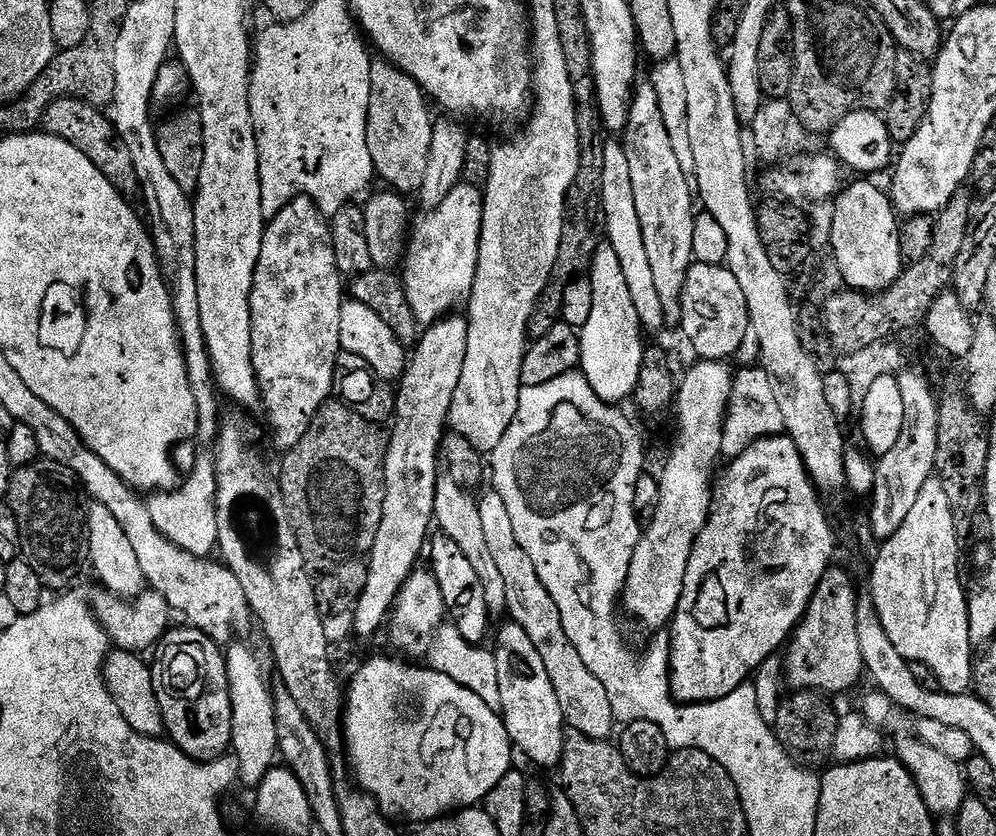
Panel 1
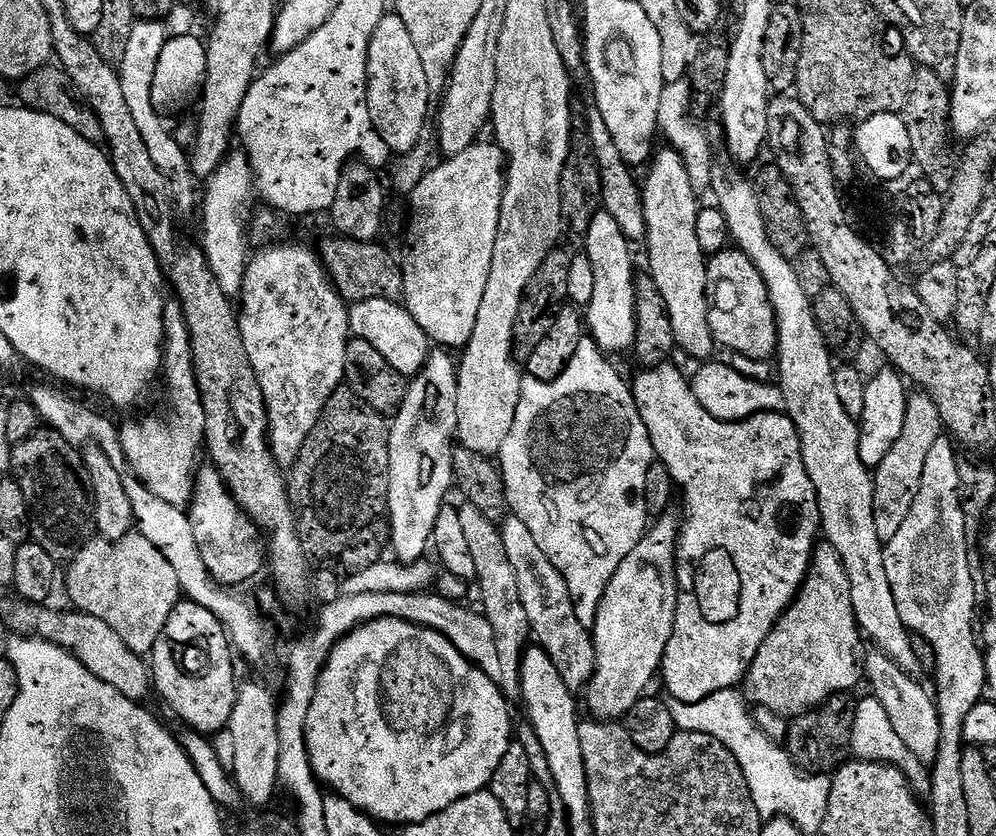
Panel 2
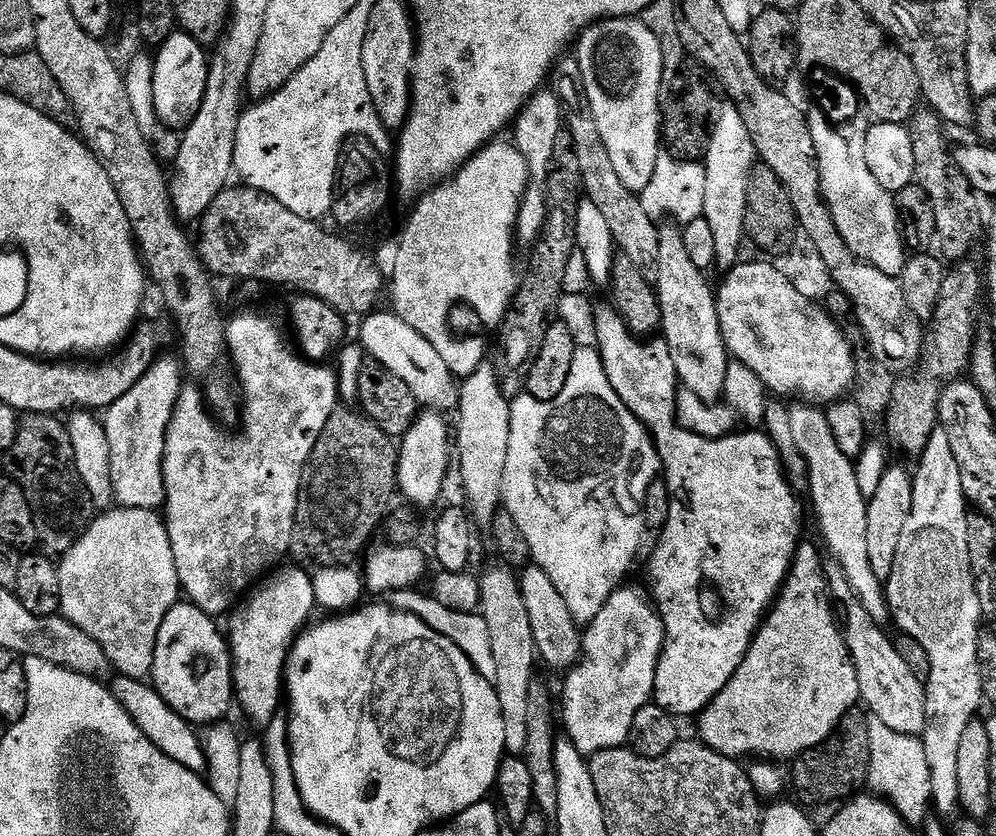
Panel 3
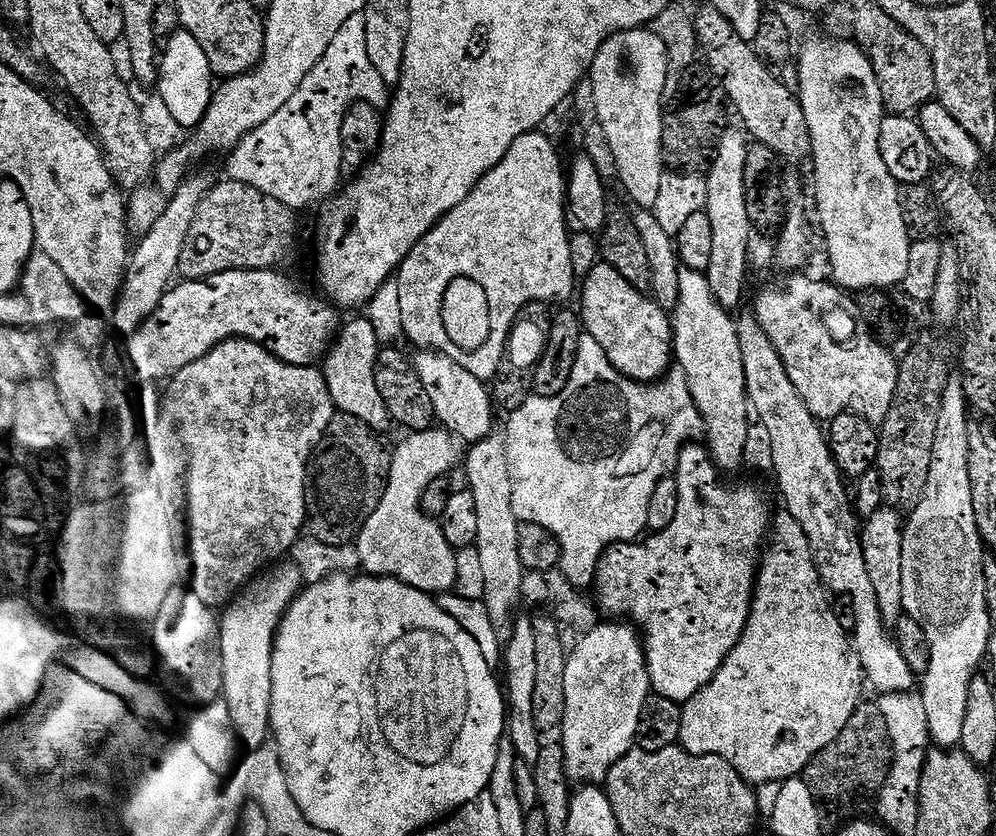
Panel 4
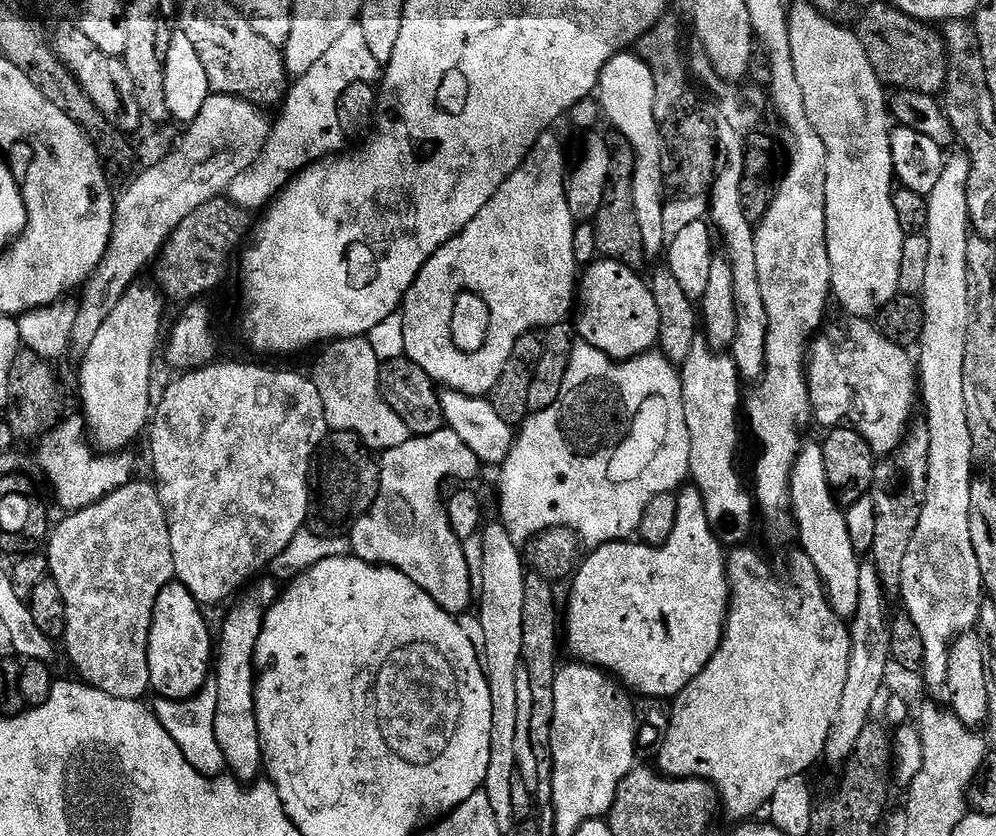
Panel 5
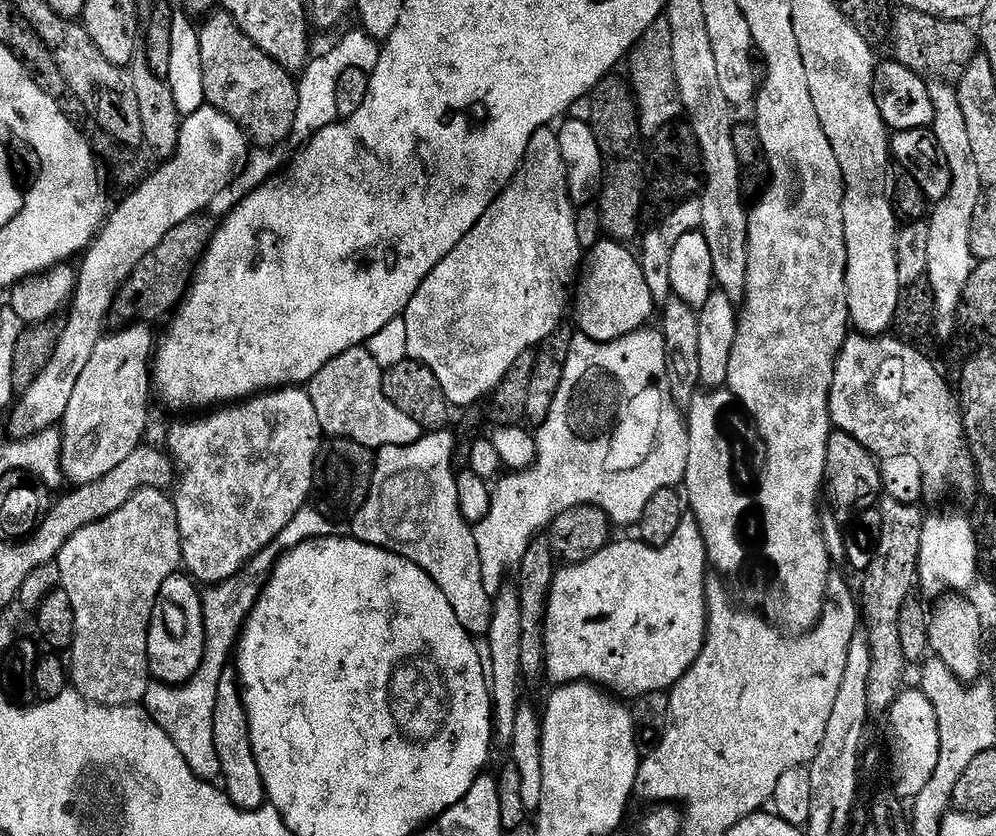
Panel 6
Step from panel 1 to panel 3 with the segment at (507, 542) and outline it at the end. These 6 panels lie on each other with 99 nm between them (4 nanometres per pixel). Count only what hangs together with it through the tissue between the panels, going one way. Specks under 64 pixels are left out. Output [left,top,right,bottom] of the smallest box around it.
[518,564,583,672]

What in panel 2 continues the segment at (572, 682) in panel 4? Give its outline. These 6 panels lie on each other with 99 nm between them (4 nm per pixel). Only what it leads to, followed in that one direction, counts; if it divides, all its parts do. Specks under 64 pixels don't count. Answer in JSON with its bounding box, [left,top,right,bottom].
[586,514,681,722]

